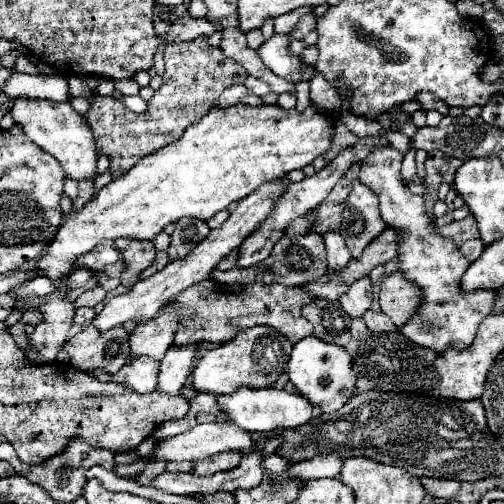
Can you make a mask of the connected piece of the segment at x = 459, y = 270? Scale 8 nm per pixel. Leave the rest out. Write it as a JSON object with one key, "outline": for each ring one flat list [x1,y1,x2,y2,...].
{"outline":[[392,146,372,150,360,164,360,182,366,184,380,200,382,220,398,232,398,272,422,290,422,300,416,314,400,330,410,342,442,354,446,348,466,350,474,342,480,322,492,314,500,296,498,290,462,290,460,282,472,264,450,238,438,234,436,224,426,216,424,198,410,192,402,182,400,166,404,154]]}

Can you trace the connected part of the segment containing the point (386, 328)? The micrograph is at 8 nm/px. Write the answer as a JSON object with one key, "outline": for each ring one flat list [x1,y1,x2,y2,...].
{"outline":[[368,310,364,313,363,319,367,327,375,333,389,333,397,330,391,319,381,311]]}

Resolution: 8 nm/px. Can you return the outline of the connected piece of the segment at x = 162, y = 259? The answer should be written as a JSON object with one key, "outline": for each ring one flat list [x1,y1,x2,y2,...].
{"outline":[[158,252,158,254,156,254,156,260,154,260,154,264,152,264,150,268,146,268,146,270,140,274,140,280,144,280,144,278,148,278,150,274,154,274,154,272,162,270,166,264,168,264,168,254,166,254,166,252]]}

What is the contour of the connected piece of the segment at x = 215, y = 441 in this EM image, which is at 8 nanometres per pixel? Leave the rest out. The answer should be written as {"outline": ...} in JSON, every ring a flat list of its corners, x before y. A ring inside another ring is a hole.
{"outline":[[222,422,222,424,198,424,194,426,192,430,186,430,174,438,168,438,166,442,160,442,156,444,156,448,146,456,142,458,138,464,130,464,130,466,118,466,114,468,114,474,120,476,120,478,136,478,150,460,156,460,156,462,184,462,184,460,202,460,202,458,208,458,208,456,214,456,214,454,220,454,220,452,228,452,228,450,246,450,252,446,252,438,248,432,240,430,234,422]]}

